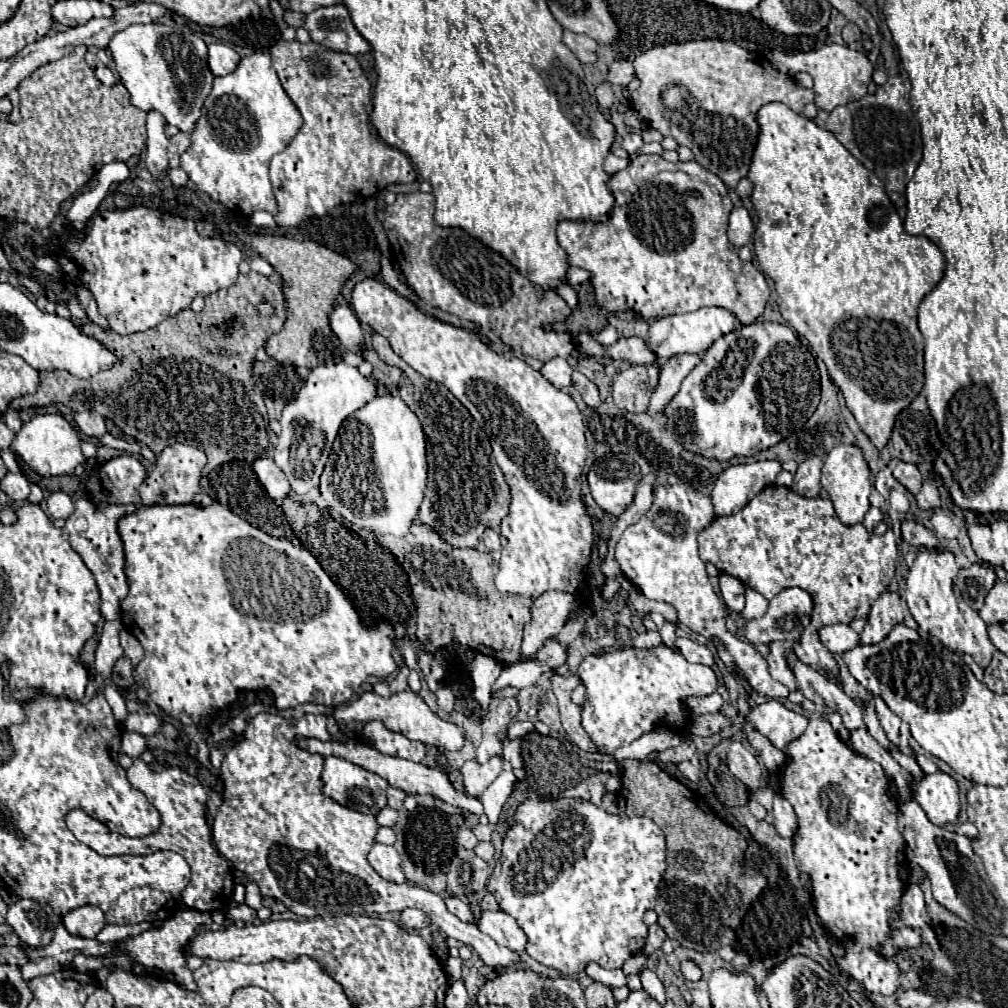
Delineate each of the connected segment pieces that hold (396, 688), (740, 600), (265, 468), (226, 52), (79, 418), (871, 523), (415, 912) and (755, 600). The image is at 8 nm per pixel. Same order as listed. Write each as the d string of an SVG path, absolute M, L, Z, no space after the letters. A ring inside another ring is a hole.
M404 667L404 669L400 669L400 673L390 681L390 689L392 689L392 693L402 693L402 691L406 691L406 689L408 689L406 679L408 679L408 669Z
M720 573L720 591L722 591L722 599L728 605L730 611L742 613L744 609L744 583L728 573Z
M256 459L254 471L258 475L258 481L264 485L266 493L274 501L282 501L290 493L290 483L284 475L284 471L272 461L272 459Z
M212 43L208 45L208 67L212 75L228 75L236 69L240 57L234 53L234 49L222 45L222 43Z
M80 411L74 415L74 421L80 427L80 431L88 437L100 437L106 433L104 417L96 411Z
M872 507L872 509L866 513L862 525L866 527L868 533L874 533L874 535L884 535L886 529L888 529L884 515L882 515L880 509L876 509L876 507Z
M406 909L402 911L402 923L412 929L424 929L430 925L430 917L420 909Z
M747 587L745 591L745 616L747 619L762 617L766 613L766 609L768 609L768 601L758 591Z

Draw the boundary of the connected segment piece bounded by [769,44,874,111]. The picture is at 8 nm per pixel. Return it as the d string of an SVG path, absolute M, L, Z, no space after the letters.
M826 44L820 48L808 51L808 53L782 53L782 51L773 50L769 54L769 61L782 73L794 75L796 71L806 71L814 79L814 103L824 109L832 111L838 105L846 105L852 101L858 101L866 95L868 83L872 81L872 63L862 51L850 49L846 44Z

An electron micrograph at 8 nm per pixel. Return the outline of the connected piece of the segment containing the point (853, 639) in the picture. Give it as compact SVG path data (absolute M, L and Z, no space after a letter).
M836 623L836 625L826 625L820 631L820 639L822 643L832 651L832 653L846 653L850 649L854 649L856 645L860 645L860 635L844 623Z

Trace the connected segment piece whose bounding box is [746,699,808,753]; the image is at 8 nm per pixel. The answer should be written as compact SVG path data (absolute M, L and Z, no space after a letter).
M774 699L760 703L756 709L750 709L746 719L756 727L756 731L768 737L770 743L784 753L788 753L788 743L802 737L808 727L806 717L786 709Z

